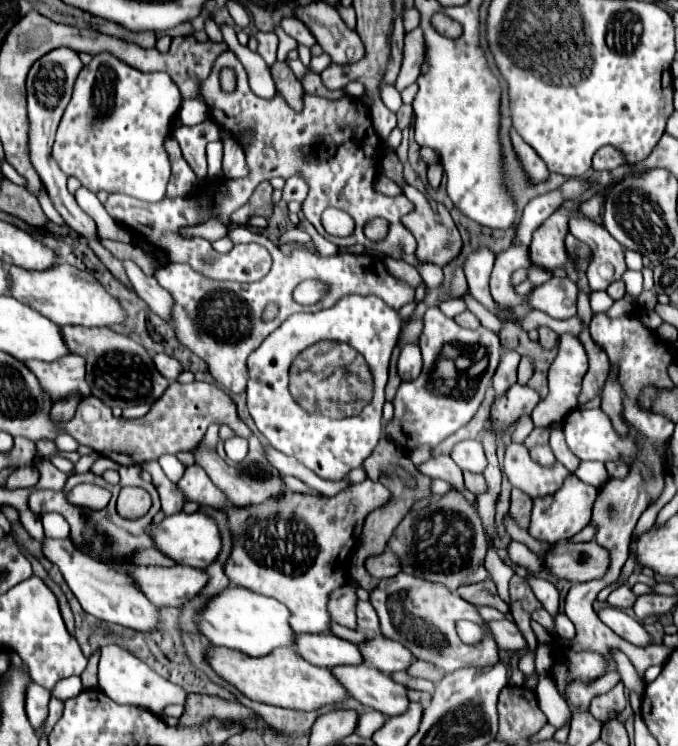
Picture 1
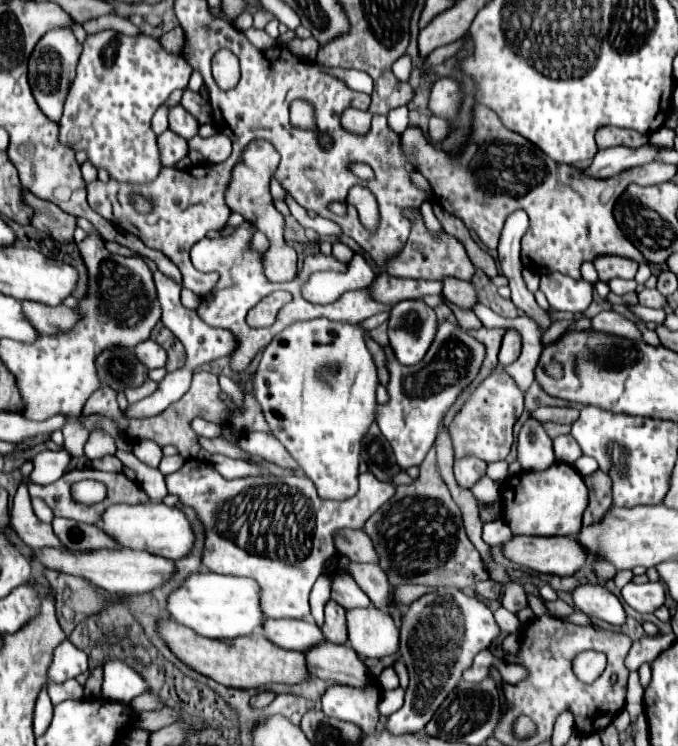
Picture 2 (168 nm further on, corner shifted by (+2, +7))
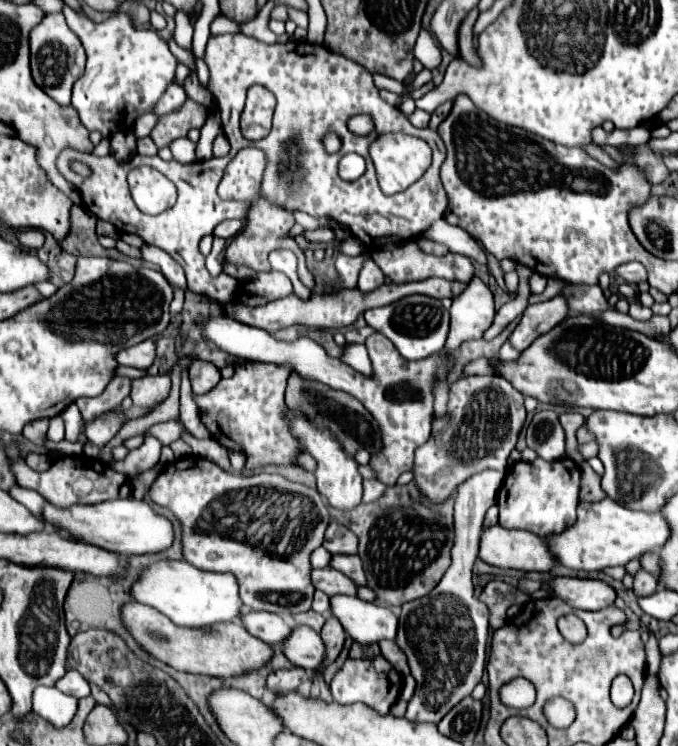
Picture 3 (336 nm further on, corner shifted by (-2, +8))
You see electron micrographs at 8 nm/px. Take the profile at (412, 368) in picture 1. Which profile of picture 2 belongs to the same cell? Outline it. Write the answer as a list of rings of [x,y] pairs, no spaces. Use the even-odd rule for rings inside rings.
[[[400,301],[388,317],[388,339],[402,365],[422,361],[438,331],[438,317],[424,301]]]

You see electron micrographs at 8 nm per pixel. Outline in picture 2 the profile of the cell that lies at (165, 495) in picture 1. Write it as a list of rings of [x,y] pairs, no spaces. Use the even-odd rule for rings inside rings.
[[[144,439],[144,441],[140,441],[140,443],[134,445],[134,455],[136,455],[142,463],[146,463],[146,465],[150,465],[150,467],[158,467],[158,463],[160,463],[160,459],[162,459],[162,449],[160,449],[154,441]]]

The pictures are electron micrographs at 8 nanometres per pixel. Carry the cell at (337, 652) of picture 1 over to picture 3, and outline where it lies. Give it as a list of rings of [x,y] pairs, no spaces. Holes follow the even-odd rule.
[[[244,612],[242,624],[250,634],[264,640],[266,644],[282,646],[282,642],[292,634],[292,626],[278,614],[270,612]]]

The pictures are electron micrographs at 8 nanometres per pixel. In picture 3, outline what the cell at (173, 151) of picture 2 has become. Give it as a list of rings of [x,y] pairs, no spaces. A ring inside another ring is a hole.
[[[188,98],[180,110],[160,116],[150,138],[158,148],[170,146],[170,142],[174,142],[176,138],[186,136],[190,128],[202,128],[206,116],[208,116],[208,110]]]

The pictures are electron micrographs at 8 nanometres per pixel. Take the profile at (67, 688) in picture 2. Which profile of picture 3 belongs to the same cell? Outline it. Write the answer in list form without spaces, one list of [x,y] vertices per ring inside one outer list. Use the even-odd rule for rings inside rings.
[[[68,670],[64,678],[60,678],[54,684],[58,690],[62,690],[64,694],[70,694],[74,698],[84,698],[90,696],[90,686],[86,682],[86,678],[82,678],[82,674],[78,674],[78,670]]]

